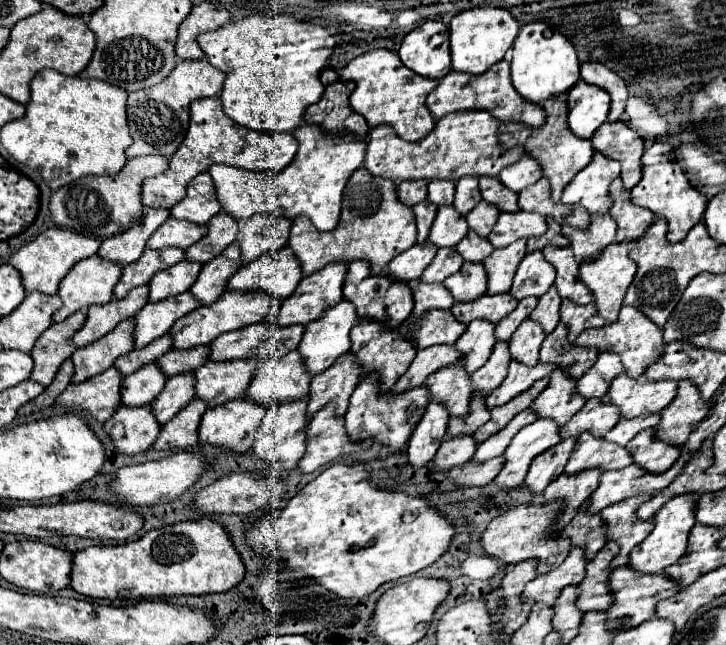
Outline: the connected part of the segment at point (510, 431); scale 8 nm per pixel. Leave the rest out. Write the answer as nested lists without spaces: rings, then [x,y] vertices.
[[[528,408],[526,412],[520,412],[506,428],[502,428],[500,432],[496,432],[494,436],[490,436],[486,442],[482,442],[472,458],[472,462],[482,462],[482,460],[490,460],[490,458],[496,458],[496,456],[502,456],[506,446],[512,442],[512,438],[524,428],[528,426],[530,422],[534,422],[538,416],[534,414],[532,408]]]

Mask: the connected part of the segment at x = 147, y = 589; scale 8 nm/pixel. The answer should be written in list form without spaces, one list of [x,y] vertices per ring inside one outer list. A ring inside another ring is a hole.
[[[210,518],[186,520],[178,524],[170,524],[164,528],[150,530],[136,542],[118,544],[118,546],[90,546],[74,554],[72,566],[72,582],[78,594],[88,598],[170,598],[184,594],[216,594],[234,588],[244,578],[244,562],[232,544],[224,526]]]

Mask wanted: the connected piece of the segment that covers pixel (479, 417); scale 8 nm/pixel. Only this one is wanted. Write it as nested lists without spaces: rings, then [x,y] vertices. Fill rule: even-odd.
[[[472,396],[470,402],[470,414],[462,420],[450,418],[448,424],[448,436],[460,436],[460,434],[472,434],[476,432],[482,424],[490,420],[490,410],[486,408],[486,396]]]

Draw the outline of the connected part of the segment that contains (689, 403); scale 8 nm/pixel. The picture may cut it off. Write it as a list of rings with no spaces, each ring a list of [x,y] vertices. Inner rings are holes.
[[[678,382],[678,396],[660,412],[662,420],[658,424],[658,438],[674,446],[684,446],[690,432],[694,432],[694,428],[698,428],[698,424],[710,414],[710,408],[710,402],[702,400],[694,382]]]

